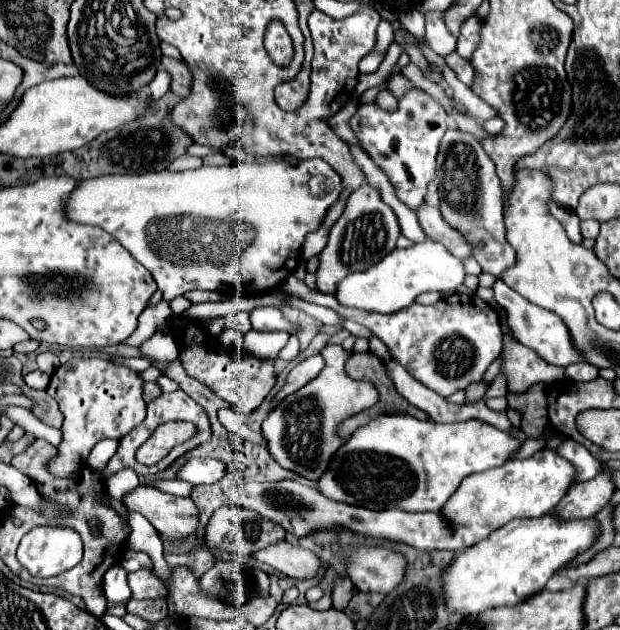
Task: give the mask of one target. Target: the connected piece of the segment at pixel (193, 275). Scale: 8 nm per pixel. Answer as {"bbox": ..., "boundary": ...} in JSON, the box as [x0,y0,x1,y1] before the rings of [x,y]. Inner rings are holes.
{"bbox":[65,159,341,303],"boundary":[[[267,159],[263,163],[233,163],[233,165],[223,165],[223,167],[209,167],[203,165],[199,169],[193,171],[155,171],[155,173],[143,173],[143,175],[103,175],[103,177],[93,177],[93,179],[83,179],[79,181],[79,185],[73,189],[73,195],[69,195],[69,199],[65,201],[65,217],[71,223],[81,223],[81,225],[95,225],[105,229],[107,233],[111,233],[123,247],[129,249],[129,253],[141,263],[145,265],[153,279],[159,285],[159,291],[163,293],[163,299],[169,303],[175,297],[183,295],[185,291],[191,289],[209,289],[209,291],[221,291],[225,285],[249,285],[251,283],[251,291],[259,293],[265,289],[273,289],[277,285],[281,285],[297,267],[299,261],[299,251],[301,251],[301,243],[305,239],[307,233],[315,231],[319,227],[319,223],[325,217],[325,211],[329,209],[331,203],[337,201],[339,193],[341,193],[341,179],[335,173],[335,169],[321,161],[321,159],[307,159],[307,161],[299,161],[297,167],[289,165],[285,159]]]}

